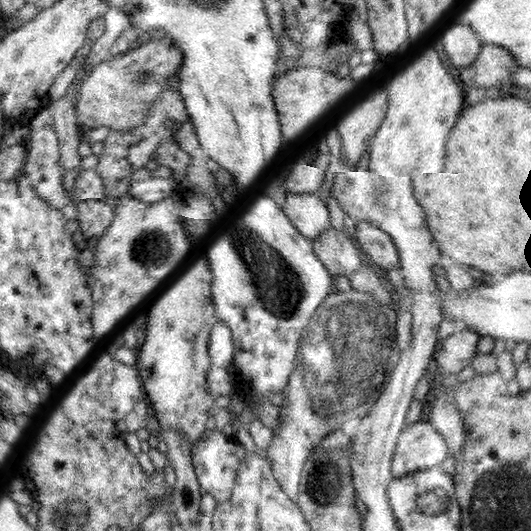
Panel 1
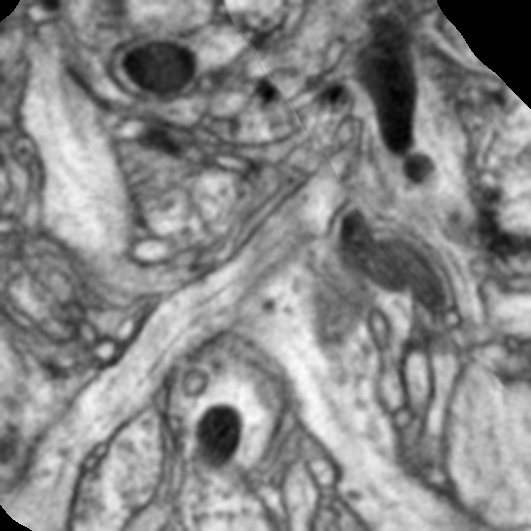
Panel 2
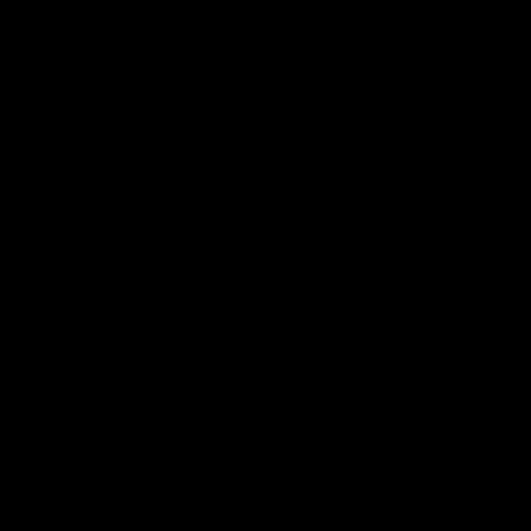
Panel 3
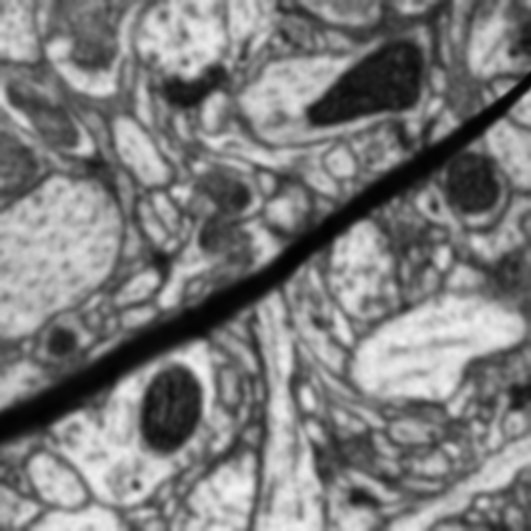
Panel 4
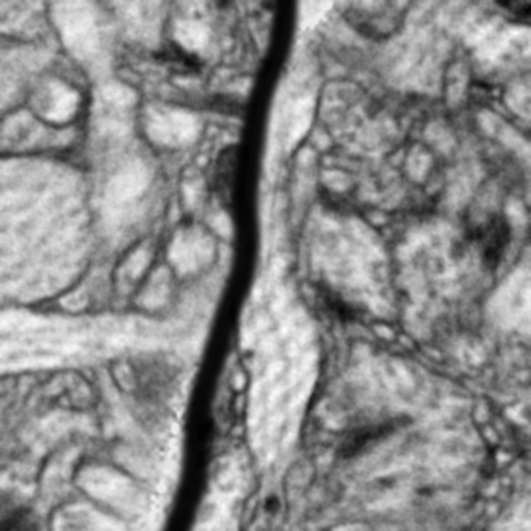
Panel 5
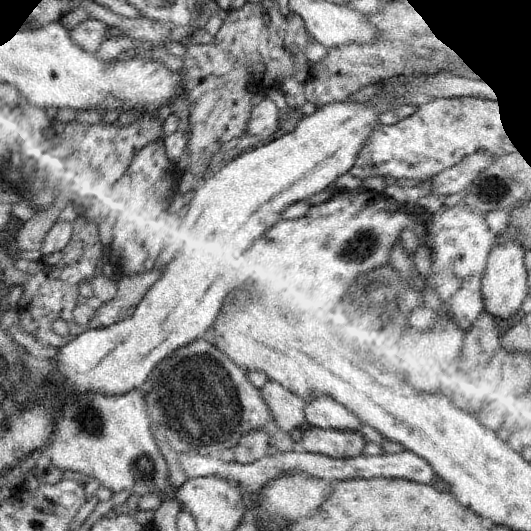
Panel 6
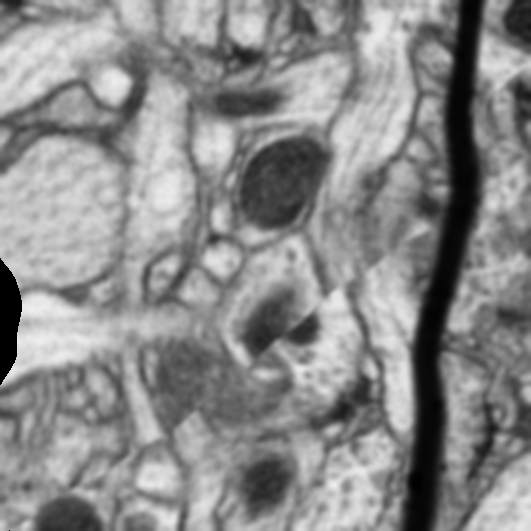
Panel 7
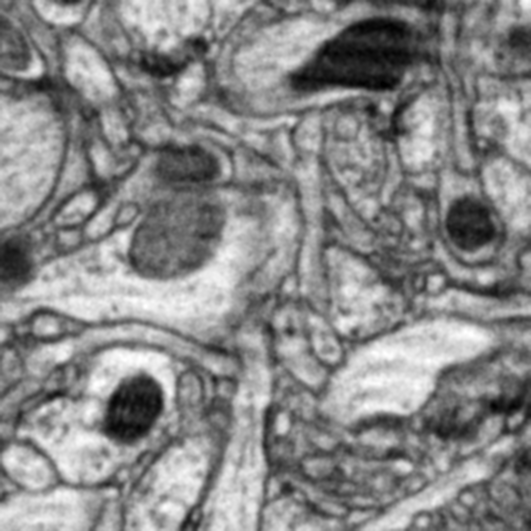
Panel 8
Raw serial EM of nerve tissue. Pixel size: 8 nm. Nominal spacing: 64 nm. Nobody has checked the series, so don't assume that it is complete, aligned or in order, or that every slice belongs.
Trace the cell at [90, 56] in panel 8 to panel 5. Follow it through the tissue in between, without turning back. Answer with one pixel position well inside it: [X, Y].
[176, 128]

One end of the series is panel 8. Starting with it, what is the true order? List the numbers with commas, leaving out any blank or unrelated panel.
8, 4, 2, 6, 5, 7, 1

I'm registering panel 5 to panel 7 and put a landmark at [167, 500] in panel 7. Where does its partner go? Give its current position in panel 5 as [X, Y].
[110, 504]

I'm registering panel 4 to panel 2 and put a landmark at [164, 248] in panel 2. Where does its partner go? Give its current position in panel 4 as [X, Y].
[335, 317]

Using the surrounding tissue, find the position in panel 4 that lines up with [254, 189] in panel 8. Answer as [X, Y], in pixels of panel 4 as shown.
[287, 210]

